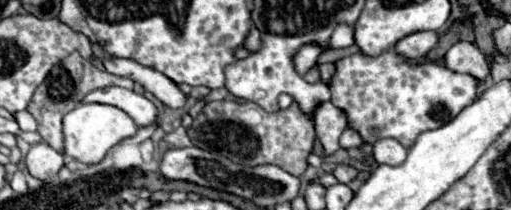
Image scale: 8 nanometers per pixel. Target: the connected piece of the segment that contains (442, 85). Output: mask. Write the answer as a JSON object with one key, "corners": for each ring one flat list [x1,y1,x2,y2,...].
{"corners":[[385,51,379,57,357,53,339,59,327,85,331,103,347,115,347,127,355,129,363,141,373,143,391,137,411,147,423,131,445,125,445,121,451,121,465,105,473,103,479,79,473,75,459,75,437,61,413,65,399,53]]}

